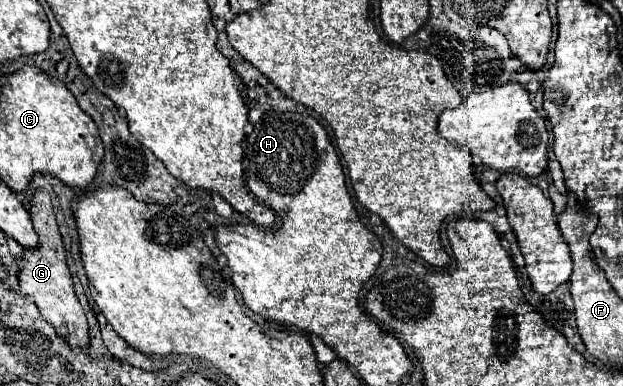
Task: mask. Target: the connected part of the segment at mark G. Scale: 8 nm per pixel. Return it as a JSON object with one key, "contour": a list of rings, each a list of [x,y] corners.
{"contour":[[[37,189],[33,193],[31,205],[29,205],[29,213],[31,213],[31,221],[33,227],[39,235],[39,245],[35,249],[23,249],[21,253],[21,261],[19,261],[19,289],[31,297],[31,301],[39,307],[43,319],[47,319],[55,331],[63,337],[67,337],[71,347],[87,347],[87,339],[89,339],[89,327],[87,327],[87,319],[83,313],[83,307],[75,295],[73,289],[73,281],[71,281],[71,273],[67,267],[67,257],[65,257],[65,247],[63,247],[63,239],[59,235],[57,229],[57,221],[51,209],[51,195],[45,189]]]}

